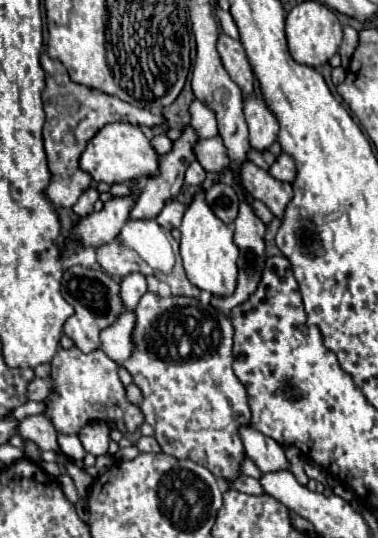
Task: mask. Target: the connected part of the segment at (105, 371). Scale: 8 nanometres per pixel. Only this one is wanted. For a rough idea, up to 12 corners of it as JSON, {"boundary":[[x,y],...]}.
{"boundary":[[58,349],[44,415],[58,435],[144,423],[102,349]]}

